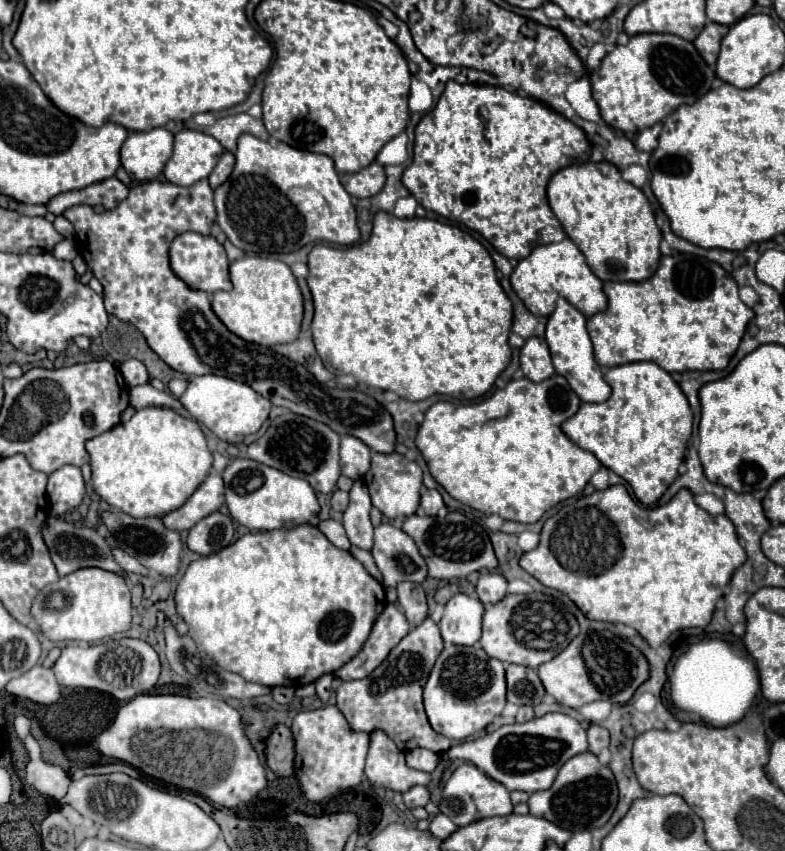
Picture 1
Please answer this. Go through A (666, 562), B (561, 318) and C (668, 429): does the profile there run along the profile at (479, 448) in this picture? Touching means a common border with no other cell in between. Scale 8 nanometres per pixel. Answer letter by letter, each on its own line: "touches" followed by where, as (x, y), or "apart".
A: touches (570, 499)
B: touches (570, 386)
C: touches (574, 441)

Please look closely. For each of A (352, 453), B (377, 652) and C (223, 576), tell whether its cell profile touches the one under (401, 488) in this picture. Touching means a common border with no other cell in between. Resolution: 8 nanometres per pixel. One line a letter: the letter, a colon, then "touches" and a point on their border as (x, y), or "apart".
A: touches (369, 467)
B: apart
C: apart

